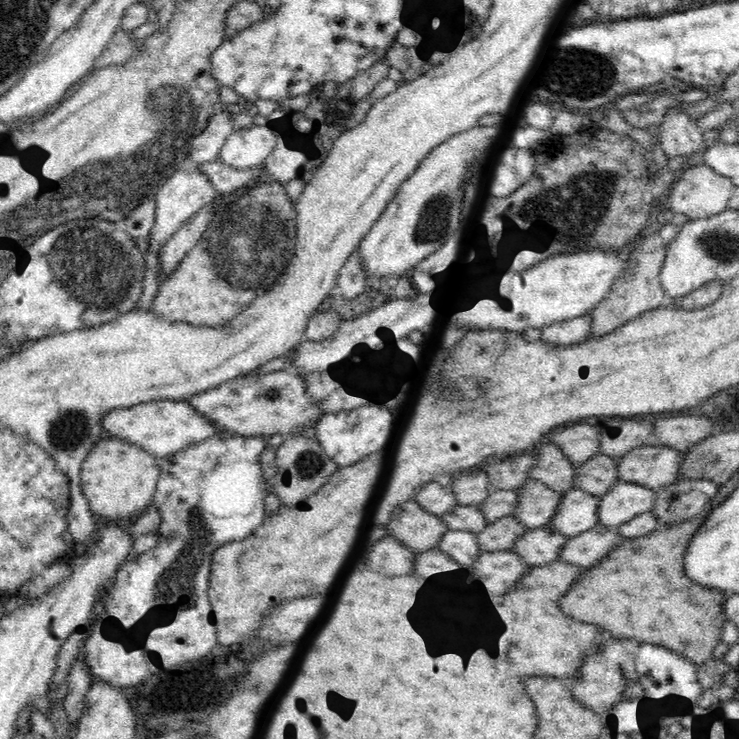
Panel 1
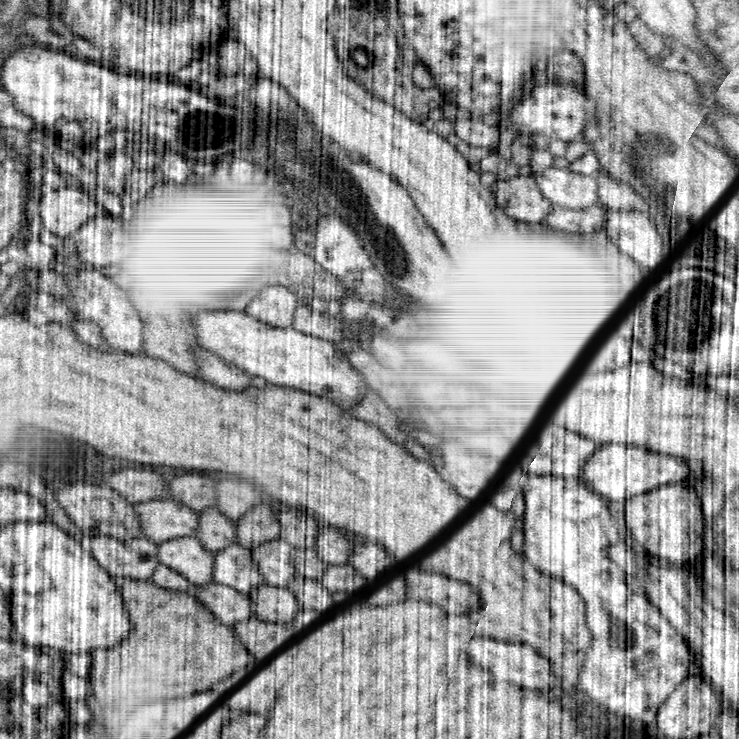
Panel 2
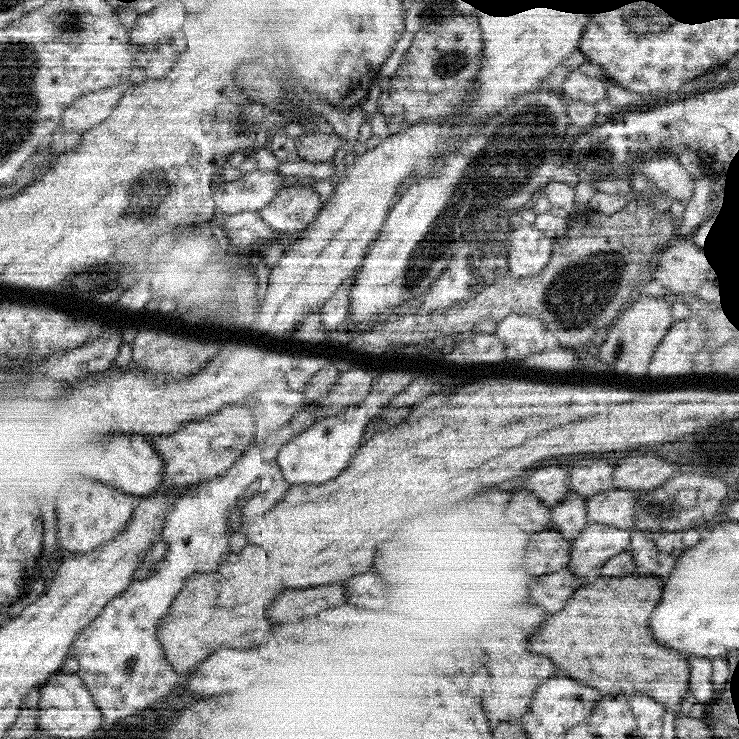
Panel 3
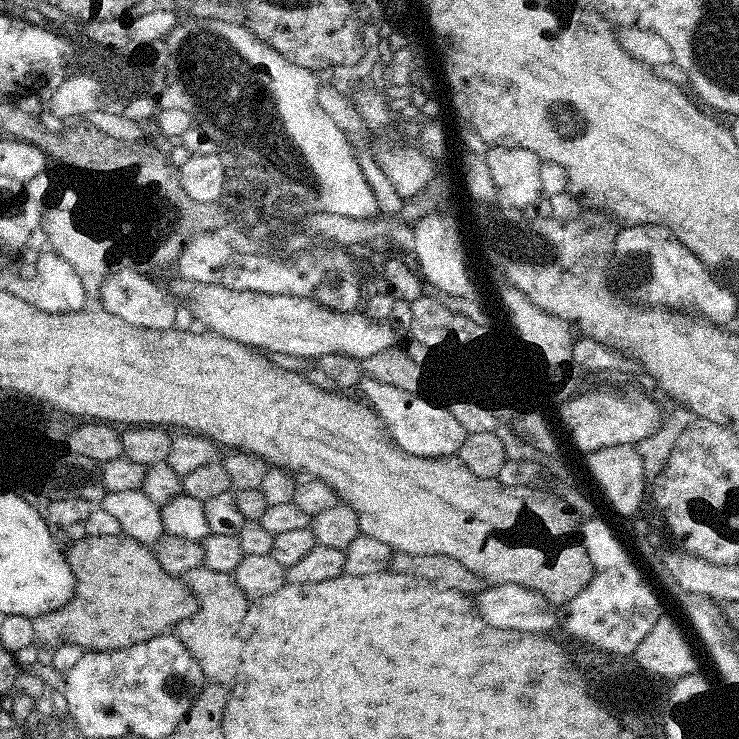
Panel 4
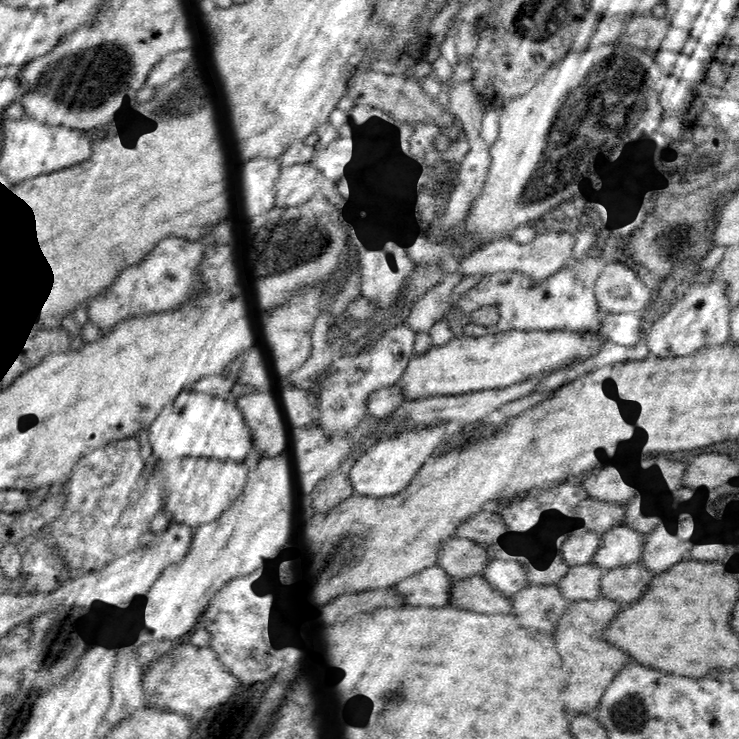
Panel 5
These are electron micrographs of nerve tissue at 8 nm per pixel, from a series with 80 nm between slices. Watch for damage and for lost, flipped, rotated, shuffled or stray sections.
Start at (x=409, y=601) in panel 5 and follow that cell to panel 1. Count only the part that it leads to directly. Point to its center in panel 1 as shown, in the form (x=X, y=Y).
(x=389, y=557)

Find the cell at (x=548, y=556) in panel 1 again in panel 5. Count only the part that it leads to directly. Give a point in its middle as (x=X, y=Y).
(x=581, y=583)

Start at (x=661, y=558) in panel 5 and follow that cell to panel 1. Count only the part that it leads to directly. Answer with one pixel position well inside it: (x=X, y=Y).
(x=626, y=501)

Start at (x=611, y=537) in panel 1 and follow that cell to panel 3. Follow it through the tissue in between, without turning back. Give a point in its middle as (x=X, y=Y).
(x=552, y=591)

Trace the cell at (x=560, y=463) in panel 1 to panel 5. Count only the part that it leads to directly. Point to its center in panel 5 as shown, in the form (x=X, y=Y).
(x=599, y=516)

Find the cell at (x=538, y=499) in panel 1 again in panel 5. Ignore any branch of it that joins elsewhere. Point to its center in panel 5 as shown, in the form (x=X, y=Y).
(x=582, y=545)

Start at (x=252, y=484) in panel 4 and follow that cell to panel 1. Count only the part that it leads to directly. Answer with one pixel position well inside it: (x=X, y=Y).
(x=512, y=473)

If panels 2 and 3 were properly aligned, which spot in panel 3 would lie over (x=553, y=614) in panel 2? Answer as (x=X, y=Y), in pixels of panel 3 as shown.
(x=204, y=617)

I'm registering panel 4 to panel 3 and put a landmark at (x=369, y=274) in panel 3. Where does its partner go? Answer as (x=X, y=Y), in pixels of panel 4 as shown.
(x=374, y=197)

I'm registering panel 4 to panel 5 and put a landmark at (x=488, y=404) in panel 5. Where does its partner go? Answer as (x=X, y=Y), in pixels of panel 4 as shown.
(x=326, y=371)

